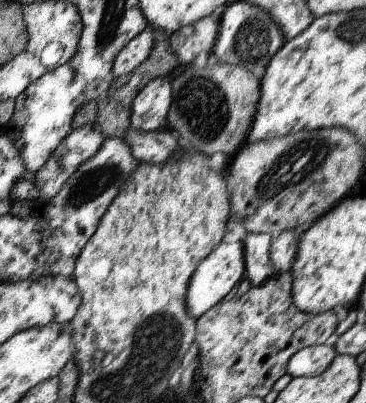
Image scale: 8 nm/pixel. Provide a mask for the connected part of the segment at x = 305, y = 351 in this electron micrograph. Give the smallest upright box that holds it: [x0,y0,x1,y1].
[288,342,337,378]

